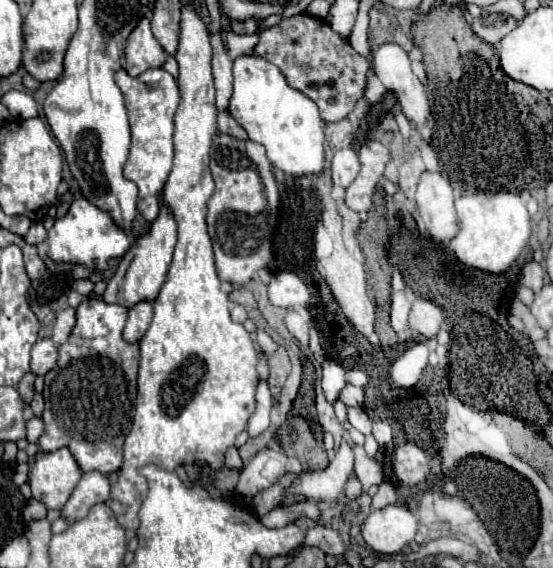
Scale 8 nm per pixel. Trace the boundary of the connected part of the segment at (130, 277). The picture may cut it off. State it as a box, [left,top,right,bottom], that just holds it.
[103,205,177,309]

